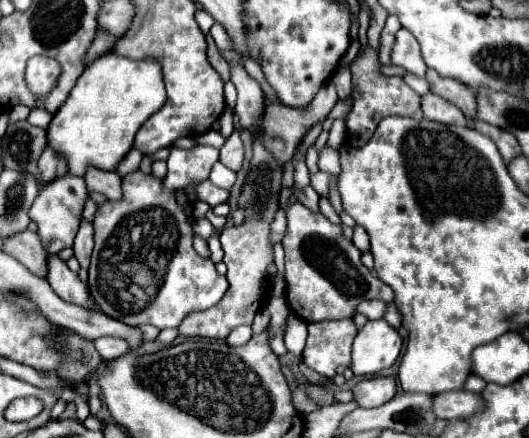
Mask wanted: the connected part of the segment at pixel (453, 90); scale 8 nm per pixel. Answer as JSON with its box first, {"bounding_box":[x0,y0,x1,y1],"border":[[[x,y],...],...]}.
{"bounding_box":[425,71,479,121],"border":[[[427,71],[425,79],[431,87],[431,93],[435,93],[435,95],[447,99],[449,103],[457,105],[467,119],[479,121],[477,119],[477,101],[467,87],[461,87],[461,83],[453,83],[451,79],[437,75],[437,71]]]}

